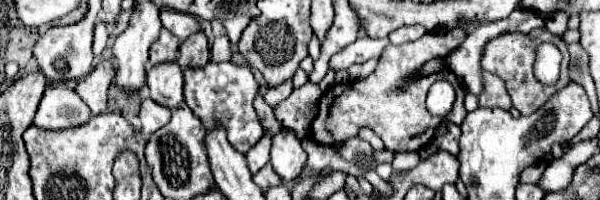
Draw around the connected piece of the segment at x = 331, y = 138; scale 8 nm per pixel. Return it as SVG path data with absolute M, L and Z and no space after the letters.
M455 26L451 32L427 32L423 34L419 40L413 42L405 42L401 46L387 46L381 54L381 60L377 64L377 68L373 70L373 74L365 80L351 80L345 84L335 84L333 88L329 88L321 100L319 100L319 114L313 120L311 126L311 134L319 144L343 144L345 140L357 136L361 126L369 126L385 144L387 150L391 152L407 152L407 150L421 150L431 138L435 128L441 124L441 116L433 116L427 112L425 108L425 98L427 98L427 90L431 88L433 82L445 78L451 80L453 88L455 88L455 104L451 108L451 112L445 116L445 120L453 122L453 124L461 124L463 118L467 116L465 108L463 108L463 98L465 98L465 90L459 84L459 80L455 80L455 74L451 72L441 72L441 74L431 74L427 78L415 80L413 84L409 84L405 88L405 92L395 92L401 86L401 80L409 74L413 74L417 68L421 68L427 60L431 58L443 58L447 56L447 52L451 52L453 48L457 48L463 40L465 40L465 32L461 26Z

